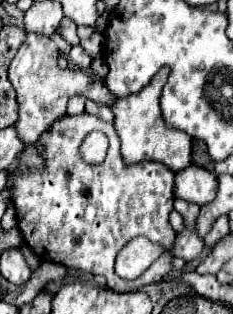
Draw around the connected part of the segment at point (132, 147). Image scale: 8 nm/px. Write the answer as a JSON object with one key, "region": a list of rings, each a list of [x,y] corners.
{"region":[[[158,73],[146,89],[126,99],[116,99],[112,105],[114,127],[122,143],[122,157],[126,165],[134,165],[140,161],[162,161],[166,167],[178,173],[192,163],[190,159],[192,137],[176,129],[166,129],[166,123],[162,121],[162,115],[160,115],[162,111],[158,109],[158,99],[160,99],[160,91],[164,83],[166,83],[166,73]]]}

